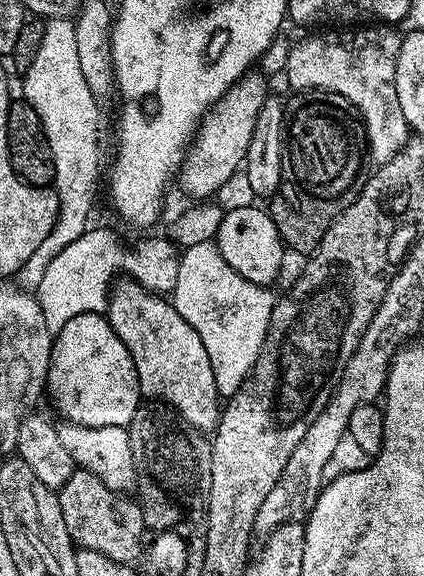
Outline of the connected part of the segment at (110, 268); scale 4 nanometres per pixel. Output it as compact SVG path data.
M87 229L68 248L61 250L48 264L36 291L40 312L44 312L44 324L48 324L51 336L58 334L68 320L81 314L102 314L110 301L112 283L118 269L126 262L122 246L106 230Z

